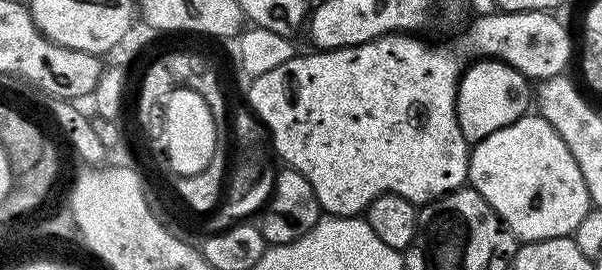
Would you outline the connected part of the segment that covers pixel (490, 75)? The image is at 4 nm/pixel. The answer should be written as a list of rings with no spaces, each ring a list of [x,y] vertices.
[[[477,59],[470,69],[468,66],[462,72],[461,84],[457,86],[457,122],[466,141],[476,143],[487,139],[487,135],[526,116],[530,109],[530,78],[524,77],[520,69],[511,67],[506,61]]]

